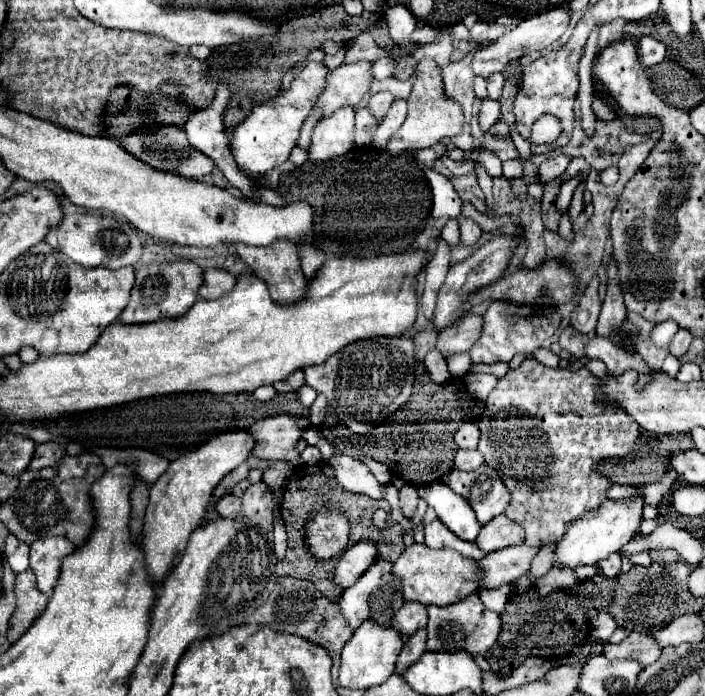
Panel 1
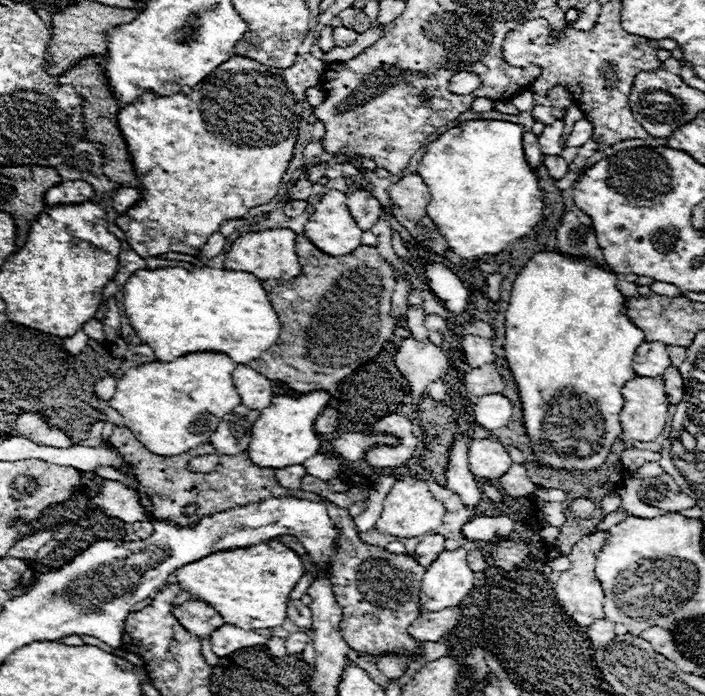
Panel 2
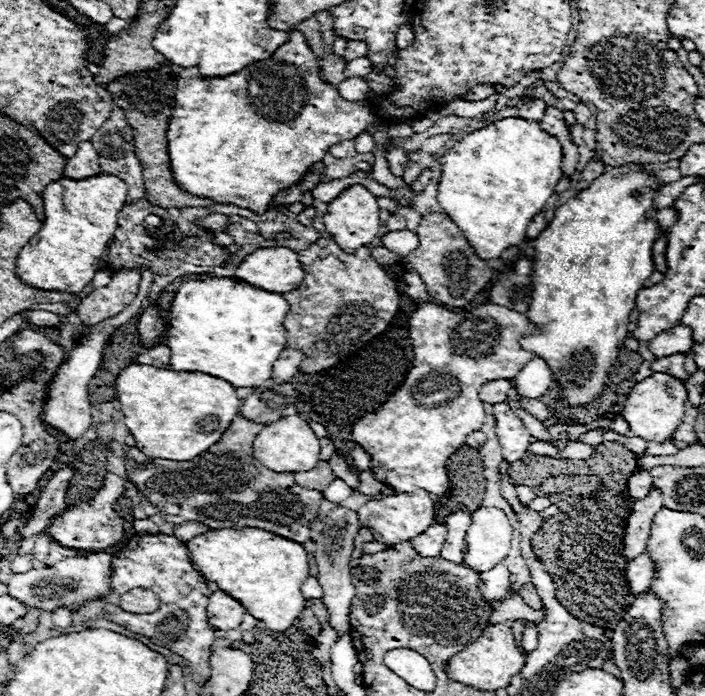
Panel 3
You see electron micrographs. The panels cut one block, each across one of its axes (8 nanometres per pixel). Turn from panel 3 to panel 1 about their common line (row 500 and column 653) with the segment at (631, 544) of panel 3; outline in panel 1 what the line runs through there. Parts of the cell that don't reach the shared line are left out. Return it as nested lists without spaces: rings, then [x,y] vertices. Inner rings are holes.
[[[630,632],[620,644],[610,644],[606,642],[602,646],[602,654],[610,660],[616,658],[640,658],[644,666],[656,662],[662,654],[662,646],[656,644],[654,636],[650,634],[640,634],[640,632]]]

